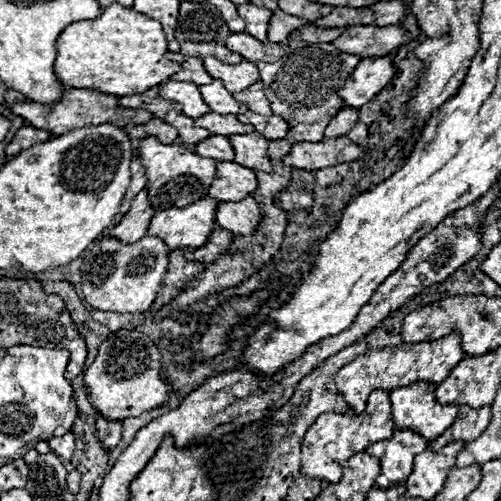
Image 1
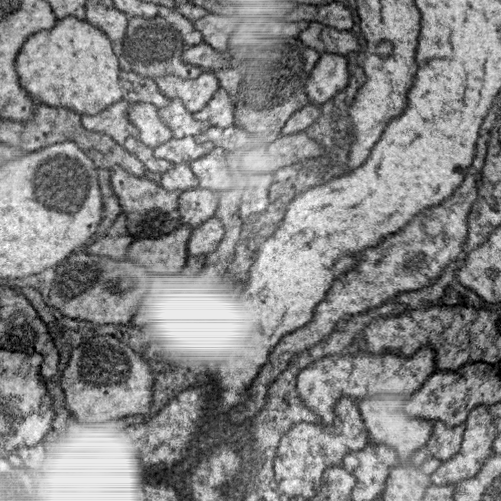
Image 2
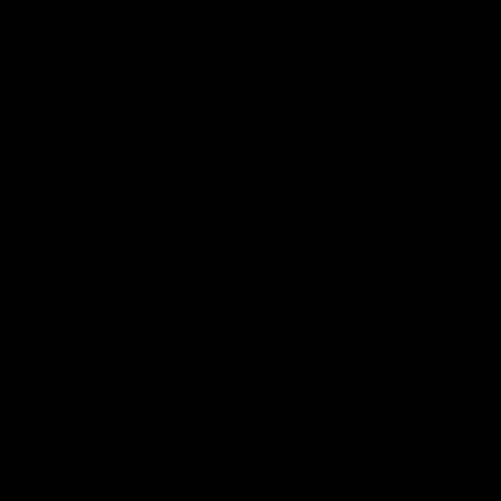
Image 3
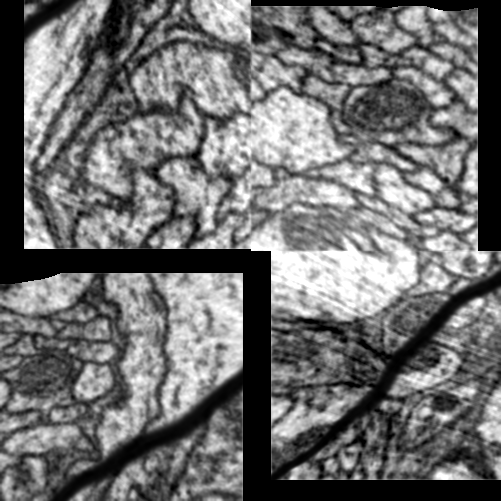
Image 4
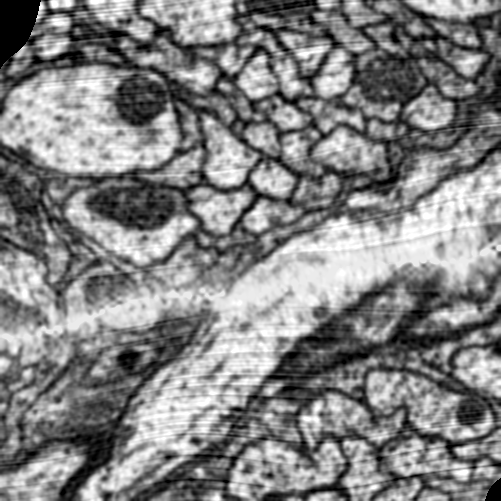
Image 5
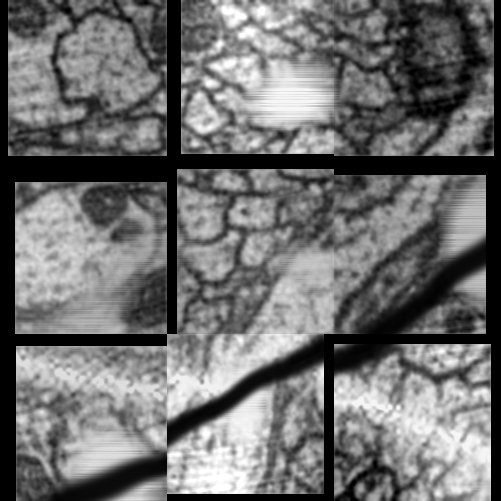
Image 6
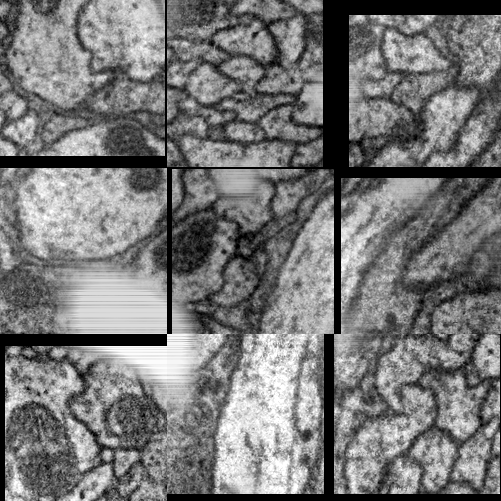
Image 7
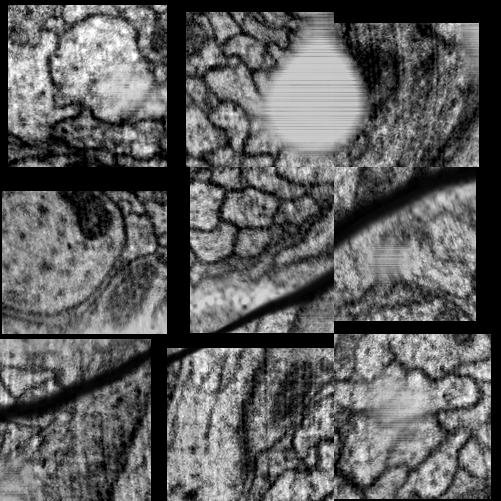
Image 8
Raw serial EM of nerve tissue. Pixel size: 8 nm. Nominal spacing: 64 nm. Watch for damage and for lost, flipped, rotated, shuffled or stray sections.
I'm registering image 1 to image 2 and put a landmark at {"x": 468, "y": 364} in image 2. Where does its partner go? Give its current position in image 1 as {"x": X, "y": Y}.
{"x": 492, "y": 349}

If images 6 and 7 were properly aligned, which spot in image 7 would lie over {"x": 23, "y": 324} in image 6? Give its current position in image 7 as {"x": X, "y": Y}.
{"x": 44, "y": 272}

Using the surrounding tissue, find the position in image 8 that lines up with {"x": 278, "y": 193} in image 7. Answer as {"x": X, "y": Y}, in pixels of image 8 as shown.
{"x": 237, "y": 238}

